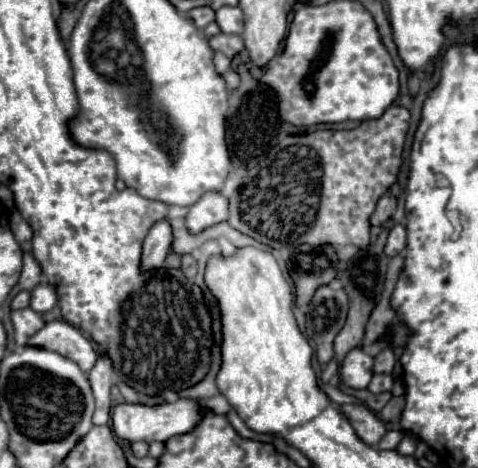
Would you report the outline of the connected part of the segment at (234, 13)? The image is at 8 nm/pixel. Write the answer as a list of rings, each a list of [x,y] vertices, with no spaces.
[[[220,7],[216,11],[216,23],[222,33],[228,35],[240,35],[244,29],[244,19],[242,19],[242,9],[240,7]]]

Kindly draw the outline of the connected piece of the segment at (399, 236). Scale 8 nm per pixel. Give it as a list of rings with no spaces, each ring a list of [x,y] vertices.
[[[402,225],[392,227],[390,235],[388,235],[388,243],[386,243],[386,257],[394,257],[398,253],[402,253],[406,249],[406,229]]]

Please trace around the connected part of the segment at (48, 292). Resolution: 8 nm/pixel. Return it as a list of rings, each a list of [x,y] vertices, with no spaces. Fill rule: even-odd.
[[[38,285],[34,291],[32,291],[32,301],[30,301],[30,307],[36,311],[36,313],[48,313],[58,301],[58,295],[56,295],[56,289],[52,285]]]

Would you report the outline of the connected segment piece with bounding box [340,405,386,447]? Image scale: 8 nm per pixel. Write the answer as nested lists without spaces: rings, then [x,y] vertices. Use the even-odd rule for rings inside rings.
[[[340,405],[340,411],[350,421],[350,425],[356,431],[356,435],[366,445],[372,445],[374,447],[386,435],[384,423],[376,415],[372,415],[366,407],[362,407],[362,405]]]

